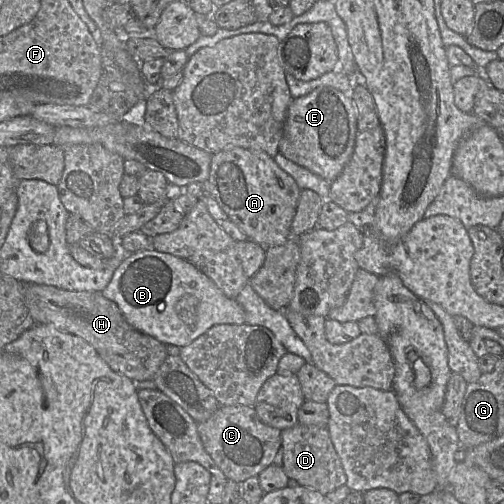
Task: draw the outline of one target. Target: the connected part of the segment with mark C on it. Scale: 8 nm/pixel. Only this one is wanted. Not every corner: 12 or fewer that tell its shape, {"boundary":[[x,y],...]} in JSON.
{"boundary":[[219,406],[197,424],[205,451],[237,483],[273,464],[281,430],[253,406]]}

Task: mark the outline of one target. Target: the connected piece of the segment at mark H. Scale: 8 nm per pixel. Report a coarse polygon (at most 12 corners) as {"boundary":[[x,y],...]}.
{"boundary":[[24,283],[35,324],[83,338],[113,371],[152,380],[169,355],[100,291]]}

